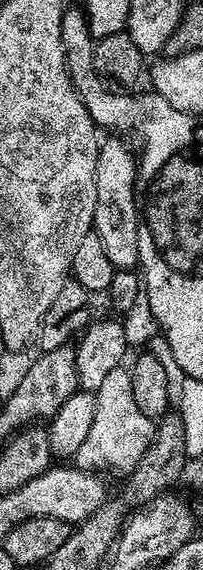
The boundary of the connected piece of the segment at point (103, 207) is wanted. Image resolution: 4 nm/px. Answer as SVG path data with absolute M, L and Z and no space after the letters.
M111 136L99 147L95 183L97 184L97 204L95 205L95 225L93 231L101 238L105 256L115 270L135 270L139 264L139 224L141 210L137 205L135 179L137 158L119 136Z

